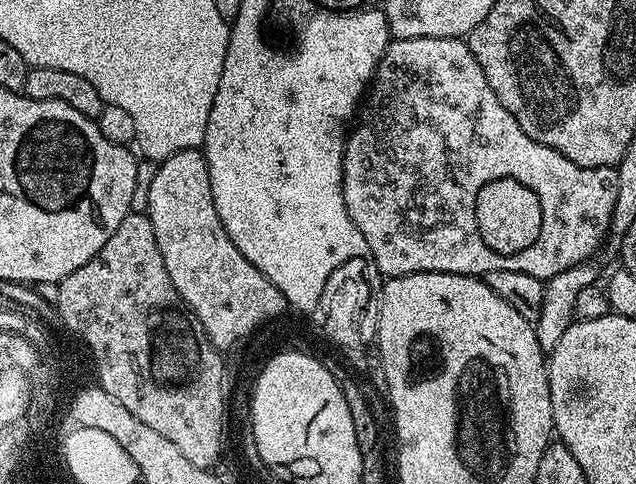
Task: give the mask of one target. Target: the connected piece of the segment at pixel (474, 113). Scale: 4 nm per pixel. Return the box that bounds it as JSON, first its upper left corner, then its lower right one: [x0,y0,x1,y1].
[343,38,619,281]

